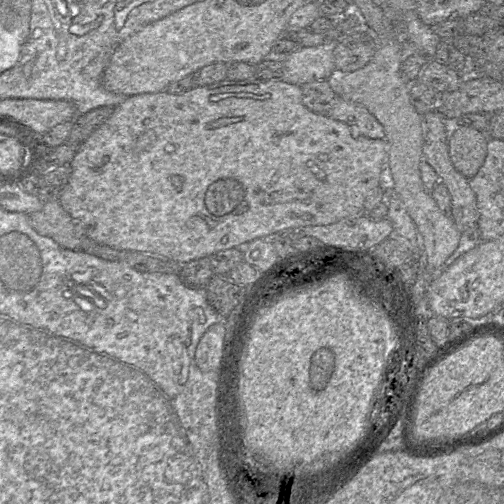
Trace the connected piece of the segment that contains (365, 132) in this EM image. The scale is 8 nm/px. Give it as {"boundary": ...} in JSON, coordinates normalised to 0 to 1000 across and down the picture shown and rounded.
{"boundary":[[[669,190],[649,228],[688,246],[706,266],[734,276],[764,276],[760,250],[714,206]]]}

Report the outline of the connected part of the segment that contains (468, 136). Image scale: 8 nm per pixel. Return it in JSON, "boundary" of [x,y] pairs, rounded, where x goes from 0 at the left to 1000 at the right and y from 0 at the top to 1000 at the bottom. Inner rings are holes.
{"boundary":[[[911,250],[889,278],[897,325],[923,353],[942,349],[960,323],[970,272],[954,260]]]}

